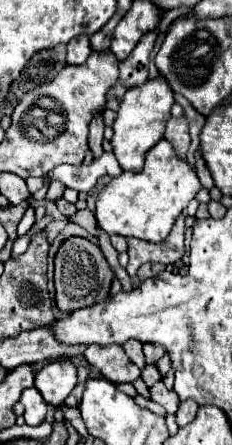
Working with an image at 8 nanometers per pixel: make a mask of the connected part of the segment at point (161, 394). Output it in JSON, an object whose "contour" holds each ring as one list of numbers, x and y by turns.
{"contour":[[161,380,151,388,151,400,157,402,157,404,161,404,161,406,165,406,165,410,167,410,169,414,175,414,177,408,179,408,179,402,181,402,181,400,177,398,177,394,175,394,173,390,167,390]]}

